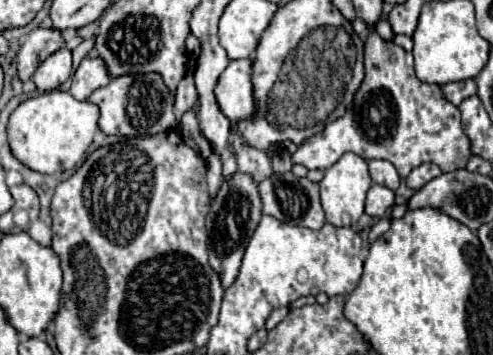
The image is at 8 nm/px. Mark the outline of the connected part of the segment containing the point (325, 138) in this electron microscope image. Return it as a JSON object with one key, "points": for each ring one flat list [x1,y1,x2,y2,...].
{"points":[[371,32,365,40,365,80,361,82,357,94,353,96,353,102,349,104,349,110,333,122,325,126,321,134,313,134,313,138,307,138,303,144,297,146,297,150,291,154,295,164,303,164,309,170,327,170,331,168,345,152,355,152,367,160,383,158,389,160,401,178,405,178,413,168,421,166,423,162,437,164,443,172,453,172,467,166,467,160,471,154,471,142,463,132,461,126,461,112,457,106,453,106,443,94,441,86,437,84,423,84,417,80,413,70,413,56,411,52,405,52,401,46,383,40,377,32]]}

